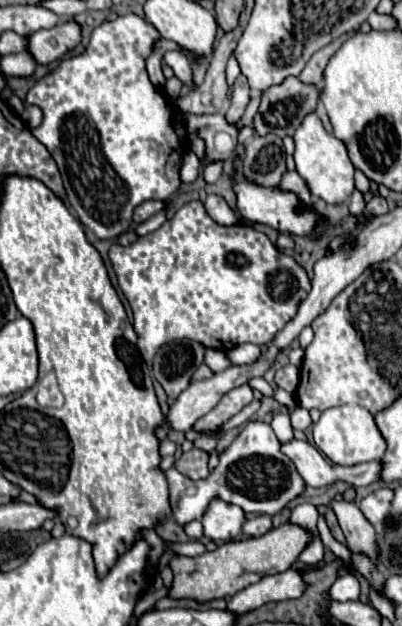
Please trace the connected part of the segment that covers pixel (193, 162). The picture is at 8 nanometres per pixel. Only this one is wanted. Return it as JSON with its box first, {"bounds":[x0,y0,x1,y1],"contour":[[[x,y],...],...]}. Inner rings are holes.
{"bounds":[180,151,200,183],"contour":[[[186,151],[184,159],[182,159],[182,169],[180,169],[180,177],[182,183],[194,183],[200,175],[200,161],[192,151]]]}

